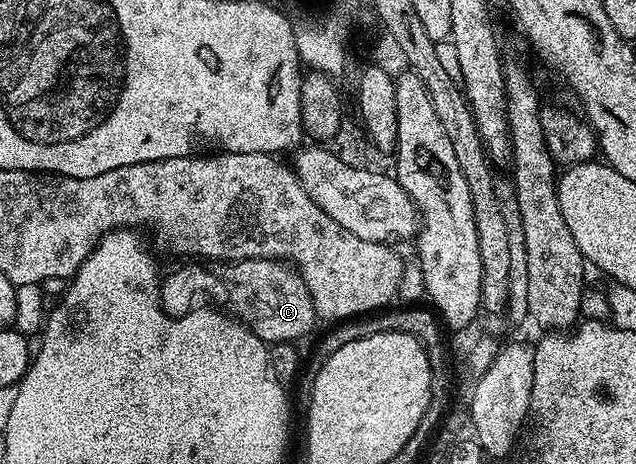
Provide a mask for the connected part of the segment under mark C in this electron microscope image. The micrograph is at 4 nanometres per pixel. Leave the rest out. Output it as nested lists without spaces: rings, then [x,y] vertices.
[[[276,261],[253,262],[254,274],[251,275],[250,281],[246,282],[229,281],[226,277],[214,277],[209,281],[194,265],[197,264],[186,263],[183,269],[178,269],[167,277],[165,274],[161,282],[160,304],[169,317],[182,317],[185,313],[192,312],[195,307],[205,306],[206,292],[211,289],[223,301],[221,304],[225,312],[250,328],[261,341],[274,347],[297,342],[297,337],[312,332],[314,321],[319,320],[314,309],[314,300],[304,279],[298,270],[289,264]]]

